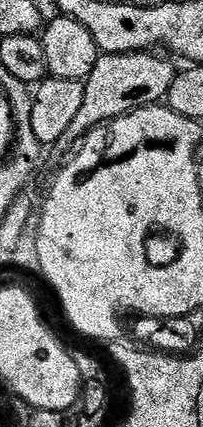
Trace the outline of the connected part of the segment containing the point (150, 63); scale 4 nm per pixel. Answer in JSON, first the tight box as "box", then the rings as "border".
{"box":[56,51,175,155],"border":[[[153,51],[107,53],[98,56],[95,71],[91,71],[91,75],[84,80],[81,110],[78,111],[71,127],[67,127],[63,139],[57,141],[56,148],[62,149],[65,155],[72,154],[81,144],[81,140],[95,127],[108,125],[110,121],[119,119],[131,111],[139,111],[148,105],[164,102],[169,96],[169,88],[175,76],[172,63],[174,64],[168,56],[158,55]]]}

